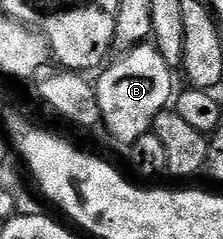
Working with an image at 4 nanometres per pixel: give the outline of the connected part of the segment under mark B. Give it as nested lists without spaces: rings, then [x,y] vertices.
[[[149,42],[116,58],[118,60],[114,59],[100,73],[102,76],[95,80],[95,91],[103,128],[106,128],[122,146],[128,146],[135,142],[135,138],[143,138],[143,134],[152,132],[155,118],[170,107],[175,96],[175,72],[165,61],[163,54],[159,54],[159,50]]]

